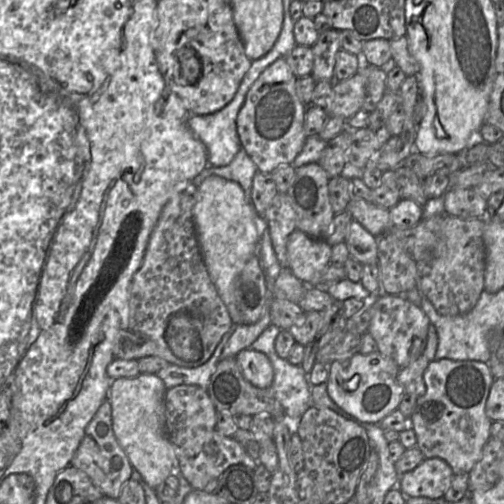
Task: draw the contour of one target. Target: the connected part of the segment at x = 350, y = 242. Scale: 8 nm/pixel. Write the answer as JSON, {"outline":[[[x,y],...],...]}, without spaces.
{"outline":[[[354,219],[349,225],[344,242],[347,245],[350,256],[361,264],[377,263],[377,238]]]}

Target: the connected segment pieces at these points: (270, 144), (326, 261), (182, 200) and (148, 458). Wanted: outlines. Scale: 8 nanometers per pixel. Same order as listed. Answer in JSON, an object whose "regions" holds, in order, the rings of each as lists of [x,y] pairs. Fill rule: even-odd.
{"regions":[[[[285,57],[277,59],[260,74],[258,79],[251,86],[243,106],[238,113],[236,127],[241,148],[246,151],[255,163],[258,171],[272,173],[280,166],[292,165],[304,147],[307,138],[304,130],[304,121],[308,106],[301,102],[297,96],[297,78]]],[[[296,229],[287,242],[289,270],[305,285],[323,285],[323,275],[330,265],[331,249],[326,240],[316,240]]],[[[179,183],[164,205],[151,233],[143,262],[133,276],[130,292],[128,326],[119,333],[114,346],[115,359],[138,360],[145,356],[157,356],[170,364],[196,368],[212,356],[222,337],[233,322],[212,283],[206,269],[193,222],[193,208],[197,200],[197,188],[190,183]]],[[[154,374],[113,379],[109,390],[112,426],[115,437],[128,456],[133,468],[155,490],[179,464],[165,430],[164,382]]]]}

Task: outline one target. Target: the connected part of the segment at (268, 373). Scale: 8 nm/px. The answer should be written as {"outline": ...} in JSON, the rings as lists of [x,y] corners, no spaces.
{"outline":[[[250,348],[236,356],[243,377],[257,388],[269,388],[274,378],[274,369],[269,358],[262,352]]]}

